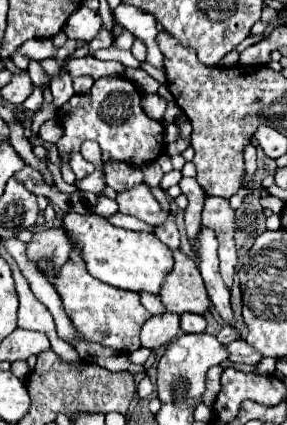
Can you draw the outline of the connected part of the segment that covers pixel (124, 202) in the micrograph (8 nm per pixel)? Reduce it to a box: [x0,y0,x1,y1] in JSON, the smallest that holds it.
[116,183,166,227]

